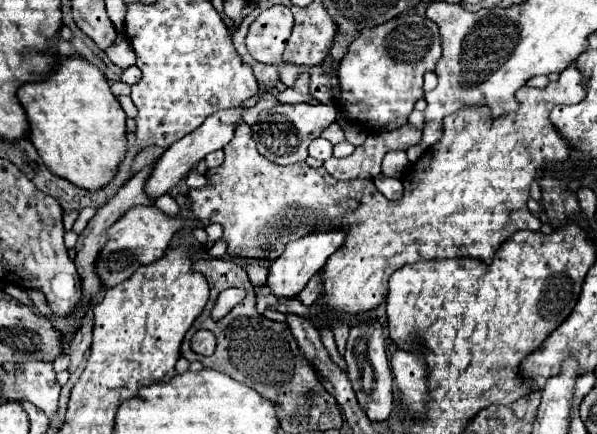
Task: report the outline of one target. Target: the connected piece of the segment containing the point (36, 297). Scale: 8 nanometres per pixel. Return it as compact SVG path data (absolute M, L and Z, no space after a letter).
M27 290L27 294L29 294L31 302L35 304L35 308L41 310L41 314L45 314L45 316L51 316L51 314L53 314L51 308L49 308L49 304L45 302L45 296L43 296L39 290Z

